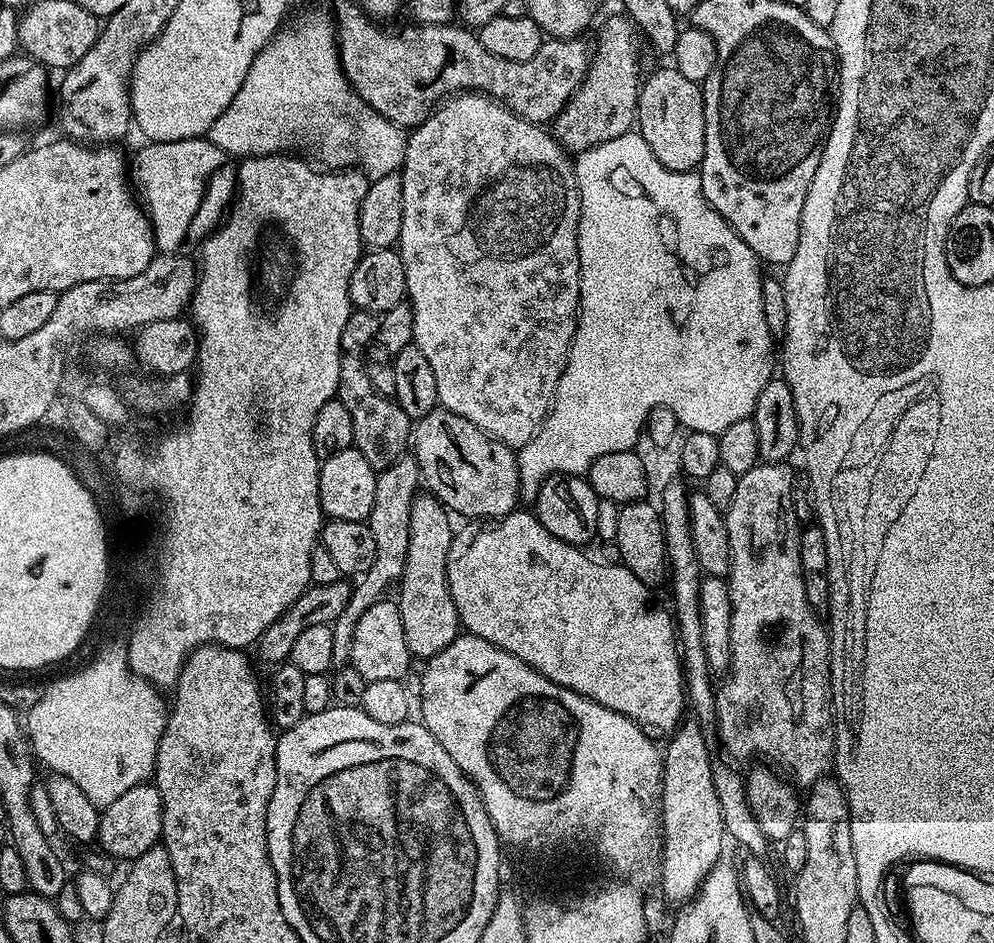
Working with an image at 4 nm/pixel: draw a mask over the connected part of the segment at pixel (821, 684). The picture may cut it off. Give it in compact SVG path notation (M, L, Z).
M761 462L746 470L746 474L737 479L734 498L724 512L732 555L732 565L726 577L732 603L732 666L729 680L716 688L714 732L720 735L730 755L765 756L777 764L775 767L786 774L793 785L810 786L815 780L825 779L834 764L836 721L832 706L832 657L829 629L820 625L816 617L819 615L806 598L800 561L801 529L792 512L794 472L788 466L784 462Z

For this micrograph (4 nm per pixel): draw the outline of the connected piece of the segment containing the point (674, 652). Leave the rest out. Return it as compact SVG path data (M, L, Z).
M531 511L509 512L508 515L501 516L489 524L492 524L489 528L480 528L473 536L468 532L457 531L453 535L448 560L445 562L445 578L448 581L450 598L453 599L463 631L469 636L477 636L514 654L514 658L526 662L526 666L530 666L535 672L542 673L550 682L568 688L580 696L596 701L604 708L622 714L645 730L652 732L656 730L665 732L665 734L675 731L683 721L684 710L686 712L686 688L683 684L682 658L673 617L667 609L662 610L652 601L652 596L648 593L651 592L649 585L634 578L634 574L630 574L630 570L619 562L599 564L598 561L591 560L584 553L587 551L581 550L577 545L567 544L554 538L554 534L550 534L550 530L546 530L546 526L542 526L539 518Z

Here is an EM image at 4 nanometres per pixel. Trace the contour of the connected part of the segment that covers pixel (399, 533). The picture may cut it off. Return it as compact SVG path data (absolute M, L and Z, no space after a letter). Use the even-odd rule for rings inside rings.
M411 454L401 456L390 467L383 469L377 475L374 506L366 521L370 526L370 534L374 534L374 562L370 566L370 570L355 581L350 602L346 602L346 610L342 610L342 614L332 625L334 634L333 665L344 666L349 663L354 626L358 626L358 618L362 618L362 614L366 614L366 610L370 610L370 606L385 599L387 592L384 591L391 584L393 587L403 574L403 566L407 558L407 543L410 537L408 523L410 522L411 504L418 495L421 484L420 467L416 465L416 457Z

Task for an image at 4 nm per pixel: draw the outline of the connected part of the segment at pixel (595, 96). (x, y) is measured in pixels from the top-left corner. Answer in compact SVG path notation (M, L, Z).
M623 15L620 16L601 26L596 53L593 56L591 53L583 79L568 105L555 118L554 136L560 147L569 153L579 154L602 142L610 142L610 138L633 131L637 123L636 98L640 95L638 81L641 79L640 60L636 57L637 33L633 25Z

